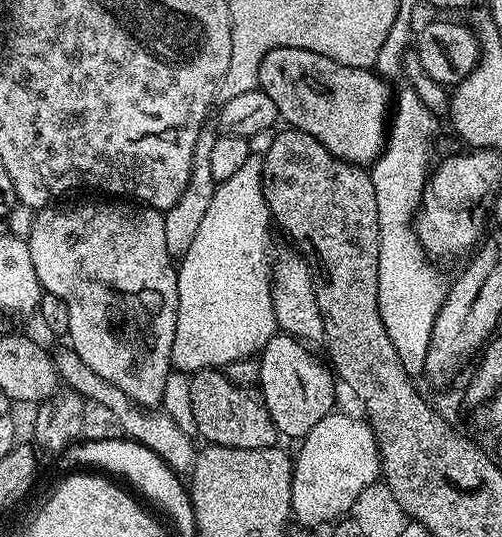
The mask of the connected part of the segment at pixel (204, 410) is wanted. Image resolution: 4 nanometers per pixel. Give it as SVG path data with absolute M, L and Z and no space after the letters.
M200 369L191 377L191 402L193 419L197 423L197 434L204 442L238 449L270 449L276 444L277 430L263 398L254 388L235 385L227 378L226 372L217 369Z

